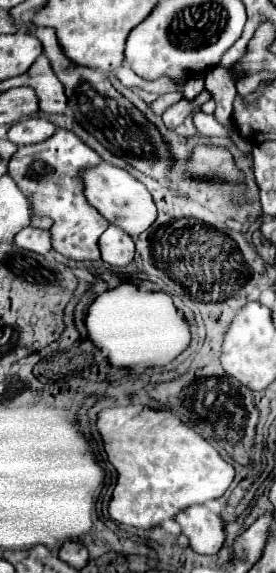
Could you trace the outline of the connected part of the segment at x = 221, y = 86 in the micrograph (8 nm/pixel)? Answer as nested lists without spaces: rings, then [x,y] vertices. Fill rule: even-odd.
[[[214,67],[206,73],[206,91],[216,101],[216,119],[222,123],[228,123],[232,117],[232,103],[236,97],[236,81],[232,73],[224,67]]]

